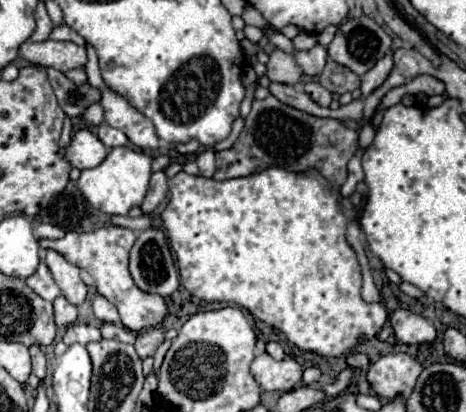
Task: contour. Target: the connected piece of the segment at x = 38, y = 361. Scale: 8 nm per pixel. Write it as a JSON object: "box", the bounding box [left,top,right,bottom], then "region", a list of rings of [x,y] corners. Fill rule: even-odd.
{"box":[30,345,46,379],"region":[[[32,345],[30,355],[32,355],[32,371],[36,373],[38,379],[44,379],[44,375],[46,375],[46,357],[44,357],[40,345]]]}

